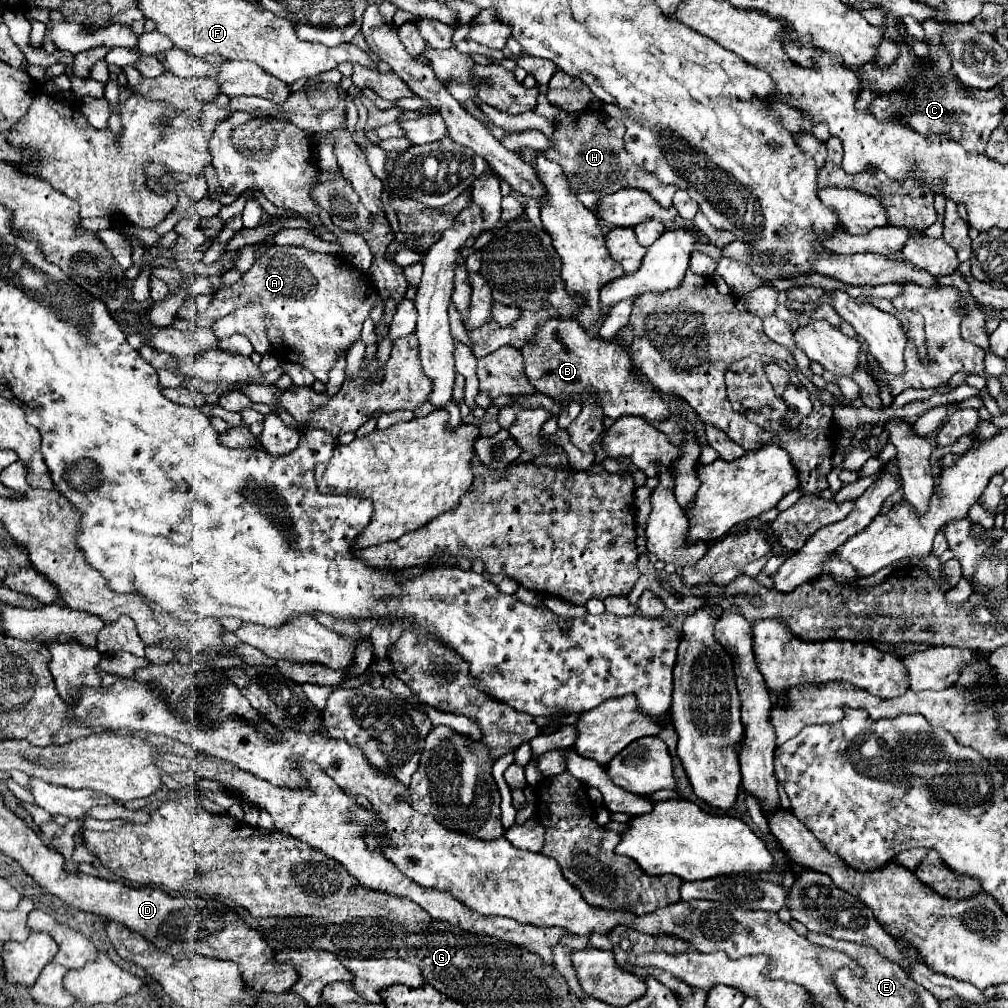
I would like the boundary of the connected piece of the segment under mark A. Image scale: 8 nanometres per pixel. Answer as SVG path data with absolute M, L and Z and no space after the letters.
M270 245L242 279L234 285L222 285L212 294L208 309L198 313L194 323L198 327L212 327L214 319L224 317L250 301L264 307L268 315L268 339L276 353L284 361L304 365L316 379L326 383L336 355L360 337L362 323L368 319L370 309L376 303L376 291L368 275L348 261L344 265L336 255L316 253L294 245L282 249L280 245Z

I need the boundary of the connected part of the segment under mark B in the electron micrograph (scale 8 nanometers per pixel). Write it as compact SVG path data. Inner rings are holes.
M550 319L550 323L542 323L538 335L534 335L534 343L522 347L522 355L528 383L556 401L576 401L584 405L584 391L592 389L592 397L606 417L640 415L644 419L664 419L670 415L658 391L634 375L636 371L626 351L616 343L600 343L588 337L576 319Z

